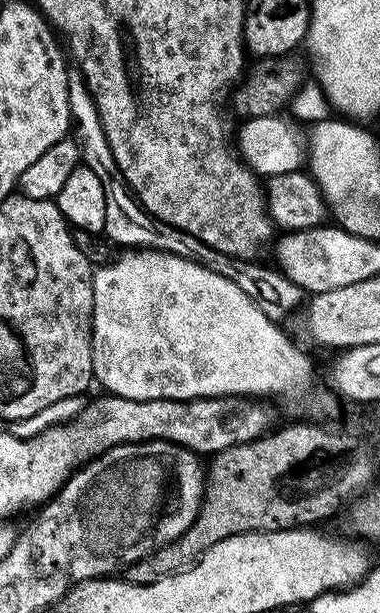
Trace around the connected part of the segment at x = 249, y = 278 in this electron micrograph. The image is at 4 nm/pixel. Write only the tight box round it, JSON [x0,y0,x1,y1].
[69,77,305,323]

